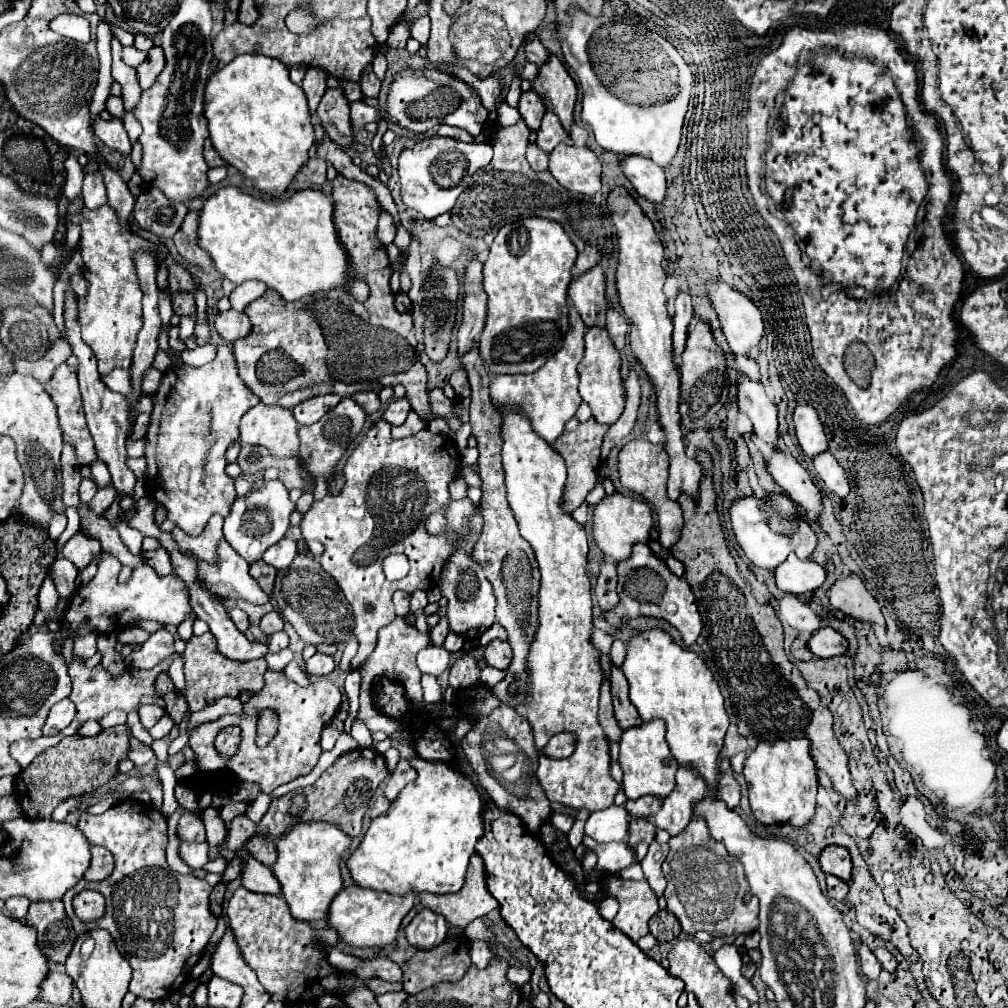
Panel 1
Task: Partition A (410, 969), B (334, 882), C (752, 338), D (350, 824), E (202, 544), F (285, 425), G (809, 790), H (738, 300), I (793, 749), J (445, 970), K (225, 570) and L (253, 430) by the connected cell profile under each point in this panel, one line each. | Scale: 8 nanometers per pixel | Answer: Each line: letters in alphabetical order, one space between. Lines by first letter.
A J
B
C H
D
E
F L
G I
K

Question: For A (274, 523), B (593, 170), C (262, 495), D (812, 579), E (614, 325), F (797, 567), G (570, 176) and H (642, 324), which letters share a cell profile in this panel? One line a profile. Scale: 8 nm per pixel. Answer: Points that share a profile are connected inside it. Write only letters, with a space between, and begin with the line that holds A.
A C
B G
D F
E
H

